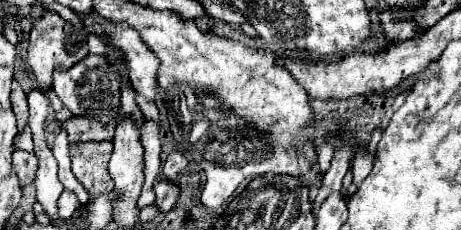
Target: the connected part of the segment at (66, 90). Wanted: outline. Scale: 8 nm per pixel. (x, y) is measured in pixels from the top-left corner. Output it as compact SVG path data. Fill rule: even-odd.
M86 56L78 64L74 64L70 70L56 70L54 74L54 92L64 102L64 106L72 112L72 116L86 116L96 118L102 124L116 122L120 114L120 82L116 82L116 76L112 74L110 64L102 56Z

